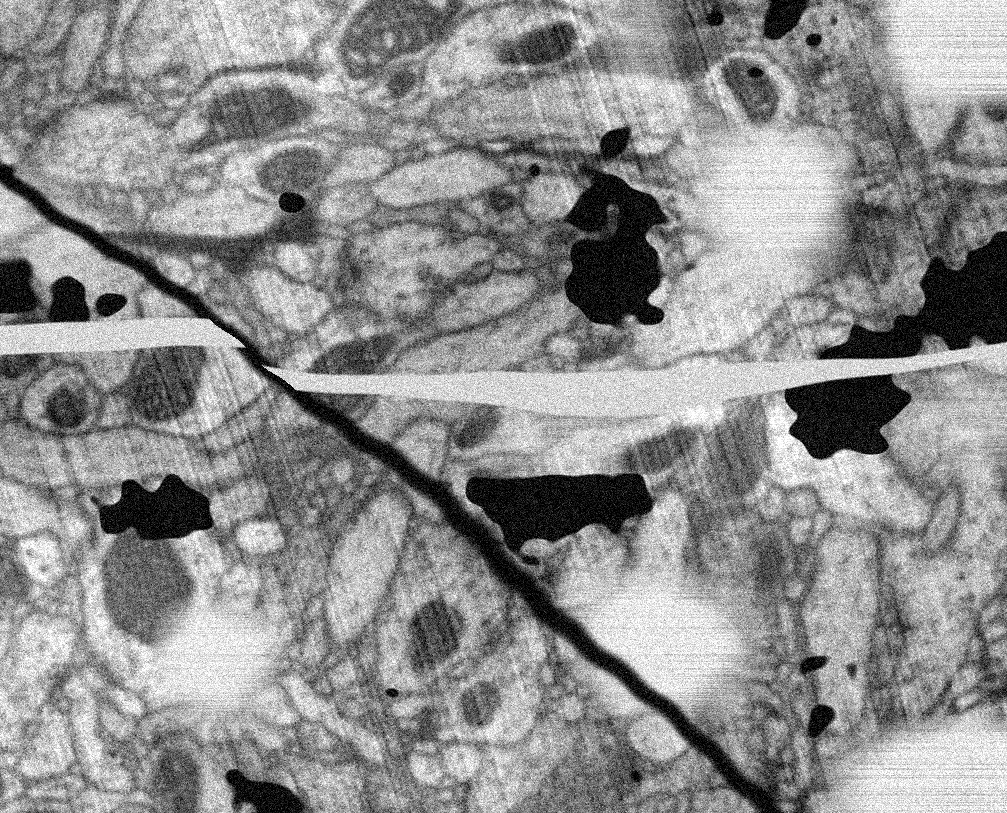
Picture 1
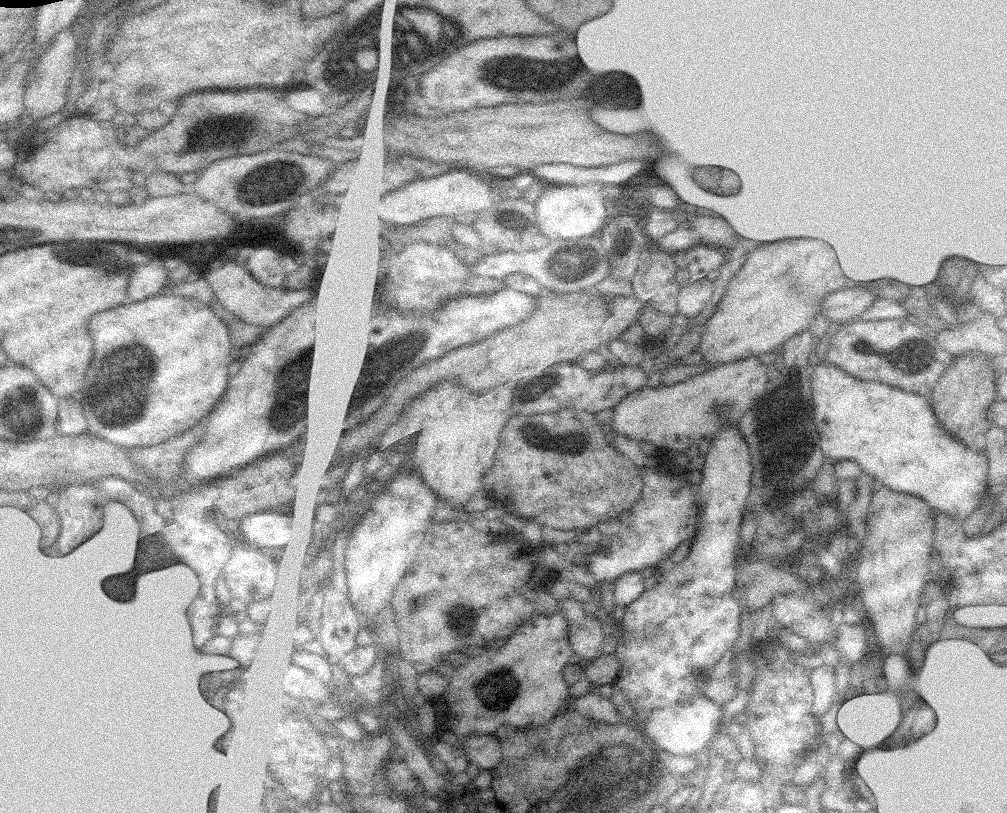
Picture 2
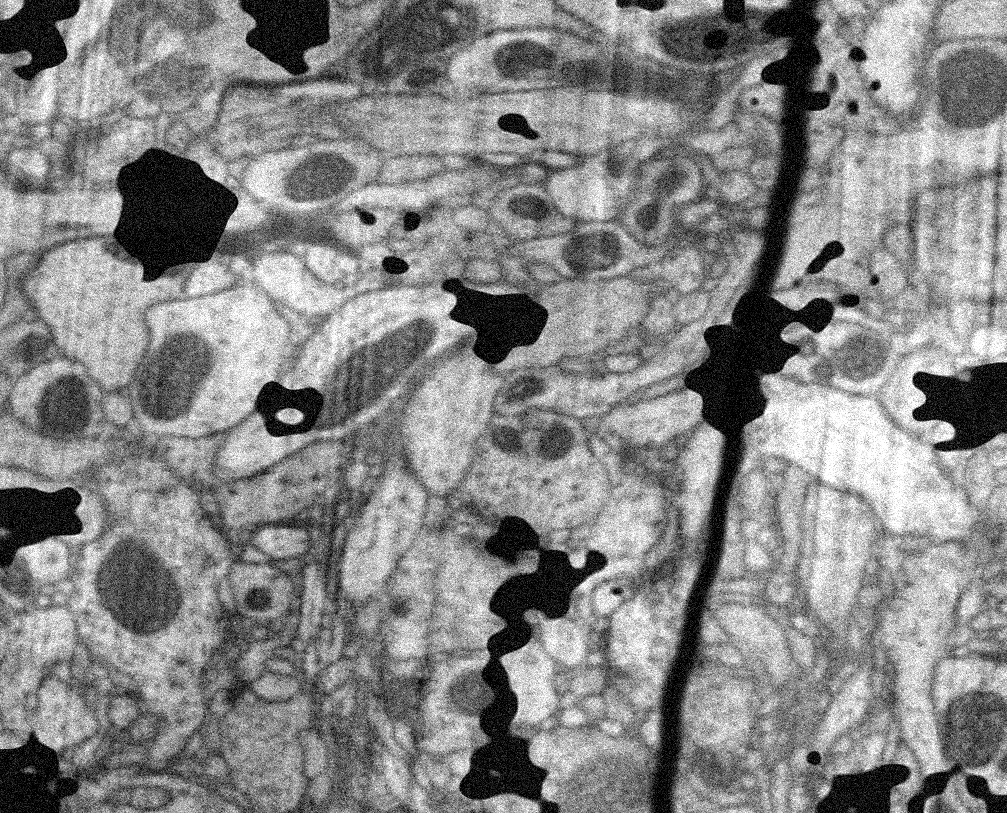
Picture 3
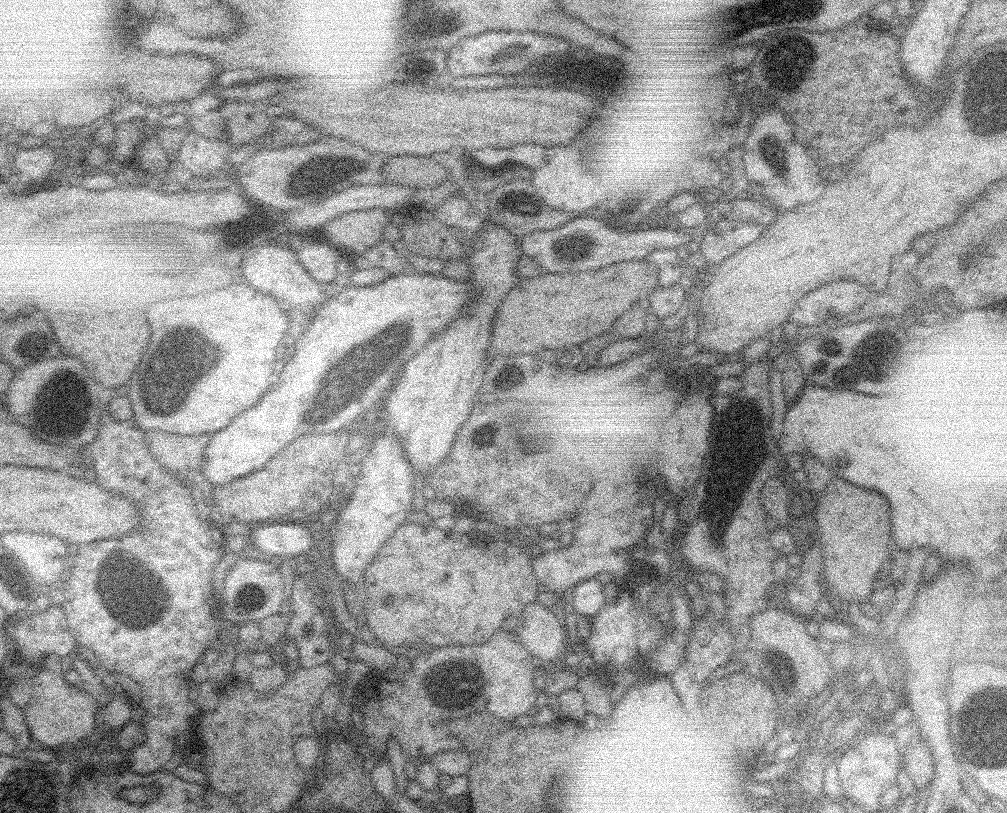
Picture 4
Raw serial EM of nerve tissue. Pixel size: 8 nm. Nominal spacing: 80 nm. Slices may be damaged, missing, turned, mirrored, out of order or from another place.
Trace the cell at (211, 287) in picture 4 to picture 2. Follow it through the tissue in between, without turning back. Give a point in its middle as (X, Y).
(146, 283)

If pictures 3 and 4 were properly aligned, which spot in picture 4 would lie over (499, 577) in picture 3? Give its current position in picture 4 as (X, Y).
(480, 574)

